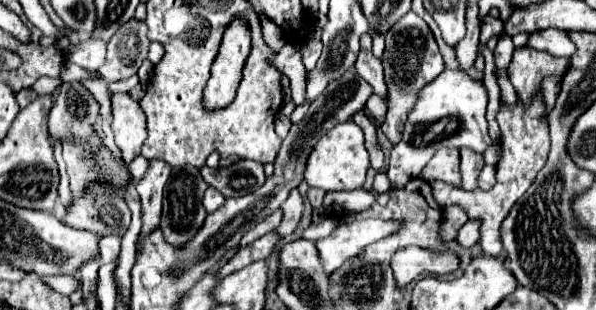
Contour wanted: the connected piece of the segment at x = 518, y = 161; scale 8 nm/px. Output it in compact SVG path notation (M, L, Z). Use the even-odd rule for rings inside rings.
M538 89L534 101L526 107L522 101L516 105L508 107L506 103L500 101L500 111L496 115L496 121L502 131L502 141L500 141L500 161L496 165L496 185L490 191L476 189L465 191L454 185L446 183L434 183L432 193L438 205L450 207L456 205L464 209L470 221L478 219L480 221L480 247L486 255L498 257L502 253L502 241L500 241L500 223L506 219L510 207L526 193L526 189L534 183L538 171L546 165L548 151L550 151L550 133L548 133L548 121L546 117L546 105L542 97L542 89Z

